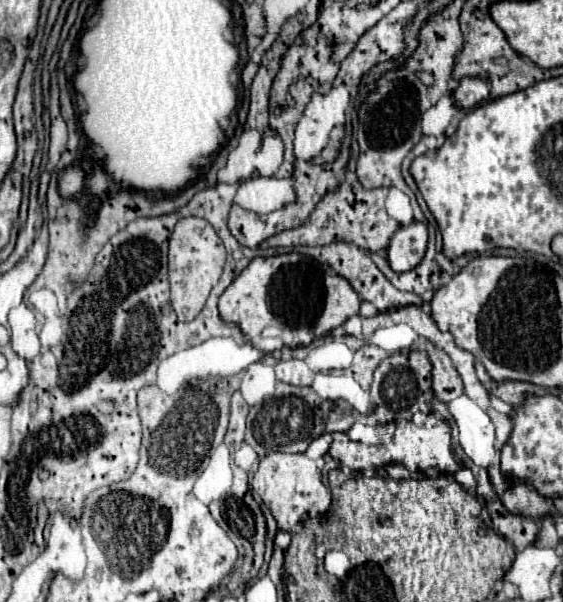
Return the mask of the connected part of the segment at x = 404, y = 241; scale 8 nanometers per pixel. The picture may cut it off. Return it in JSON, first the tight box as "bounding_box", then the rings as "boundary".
{"bounding_box":[388,223,428,273],"boundary":[[[424,223],[400,227],[388,245],[388,263],[396,273],[404,273],[420,265],[428,245],[428,229]]]}

